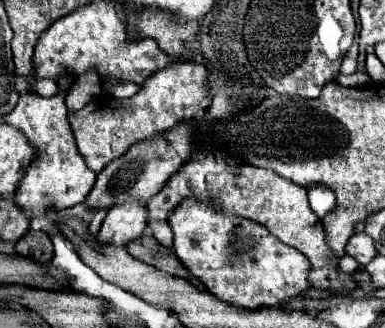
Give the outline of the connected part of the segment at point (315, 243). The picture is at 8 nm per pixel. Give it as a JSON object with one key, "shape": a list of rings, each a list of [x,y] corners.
{"shape":[[[202,152],[196,154],[196,158],[192,158],[186,166],[182,166],[182,170],[174,178],[170,178],[170,182],[154,198],[150,198],[150,220],[166,220],[168,212],[188,196],[214,198],[216,202],[220,202],[224,212],[256,220],[262,226],[266,226],[278,240],[300,250],[312,266],[308,274],[308,282],[312,288],[330,290],[336,296],[348,296],[350,290],[358,288],[358,282],[352,274],[338,272],[340,258],[332,254],[326,242],[324,224],[318,216],[314,216],[314,212],[308,206],[306,188],[298,188],[294,182],[278,178],[272,170],[258,170],[254,166],[246,166],[242,160],[230,158],[228,154]]]}

